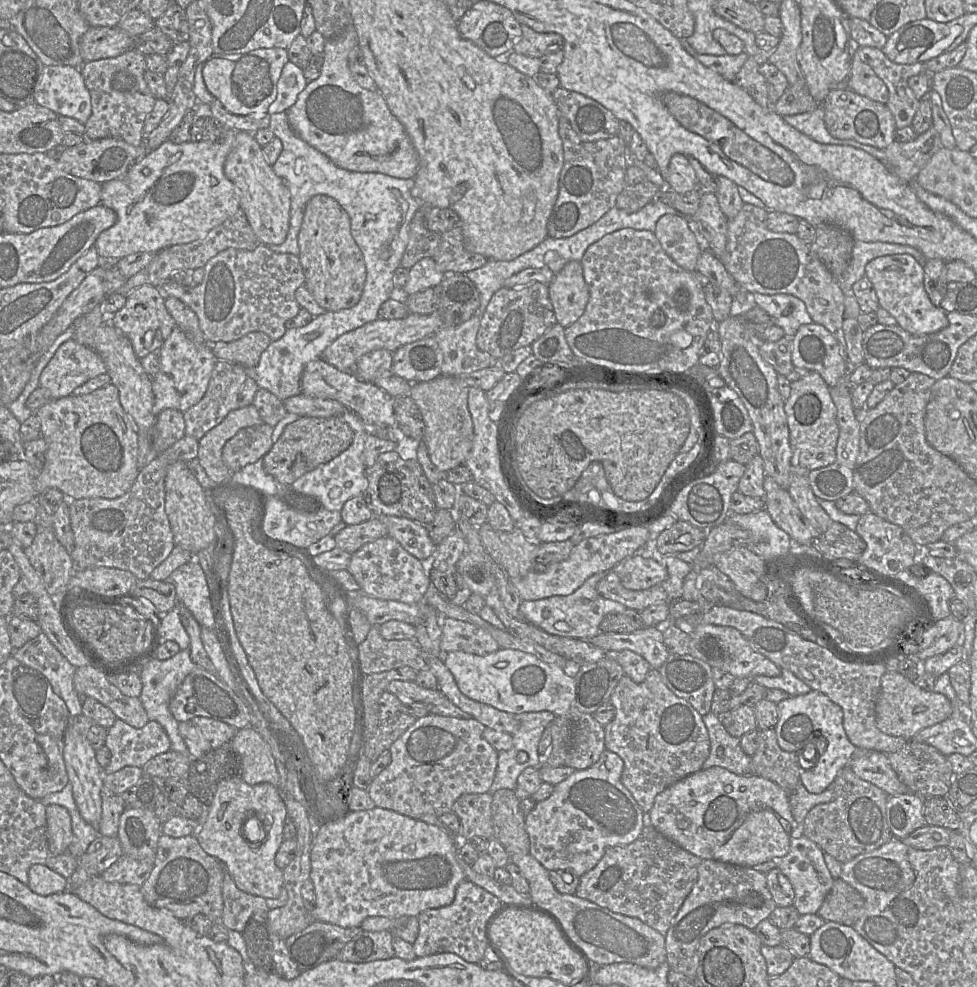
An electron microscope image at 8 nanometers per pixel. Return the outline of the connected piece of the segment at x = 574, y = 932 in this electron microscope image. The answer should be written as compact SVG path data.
M531 854L510 855L510 862L517 865L530 886L532 903L553 916L561 923L569 939L595 966L614 963L631 963L654 969L667 961L666 936L651 928L638 918L629 917L600 907L575 894L562 894L552 884L549 871Z

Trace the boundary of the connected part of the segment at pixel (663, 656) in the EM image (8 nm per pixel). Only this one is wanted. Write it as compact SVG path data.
M644 627L631 633L599 633L590 642L614 655L630 650L642 656L653 669L659 669L670 655L663 641L662 627Z

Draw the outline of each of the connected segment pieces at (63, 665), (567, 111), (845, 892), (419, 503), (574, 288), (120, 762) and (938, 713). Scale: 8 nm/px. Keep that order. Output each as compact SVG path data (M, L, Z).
M44 633L14 649L13 656L48 679L53 691L66 703L71 717L82 714L82 697L73 682L77 667L59 652Z
M559 86L553 93L560 116L565 117L578 136L587 142L607 139L618 134L620 120L607 108L592 98Z
M840 877L833 886L817 914L825 921L853 926L864 913L865 901L861 894Z
M394 450L380 454L372 467L365 470L368 486L362 494L366 506L375 516L395 516L422 525L430 524L437 513L433 485L417 460L403 460Z
M581 261L568 262L548 285L557 323L566 328L584 313L590 298Z
M117 718L107 731L105 746L111 759L103 772L111 774L127 766L142 768L155 756L169 751L171 744L165 730L156 721L134 728Z
M899 672L883 674L875 706L875 722L881 732L909 740L921 730L943 722L951 713L951 703L943 694L918 687Z

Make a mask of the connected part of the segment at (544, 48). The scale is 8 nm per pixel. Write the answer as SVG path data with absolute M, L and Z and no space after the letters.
M521 24L522 34L516 41L513 51L540 58L541 56L559 51L564 44L563 37L554 32L540 33L526 24Z

